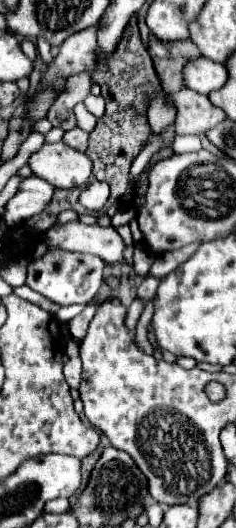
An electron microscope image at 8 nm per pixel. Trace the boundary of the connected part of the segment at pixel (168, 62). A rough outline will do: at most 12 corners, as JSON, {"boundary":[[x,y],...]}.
{"boundary":[[150,35],[148,51],[168,95],[184,87],[182,67],[200,57],[186,41]]}

